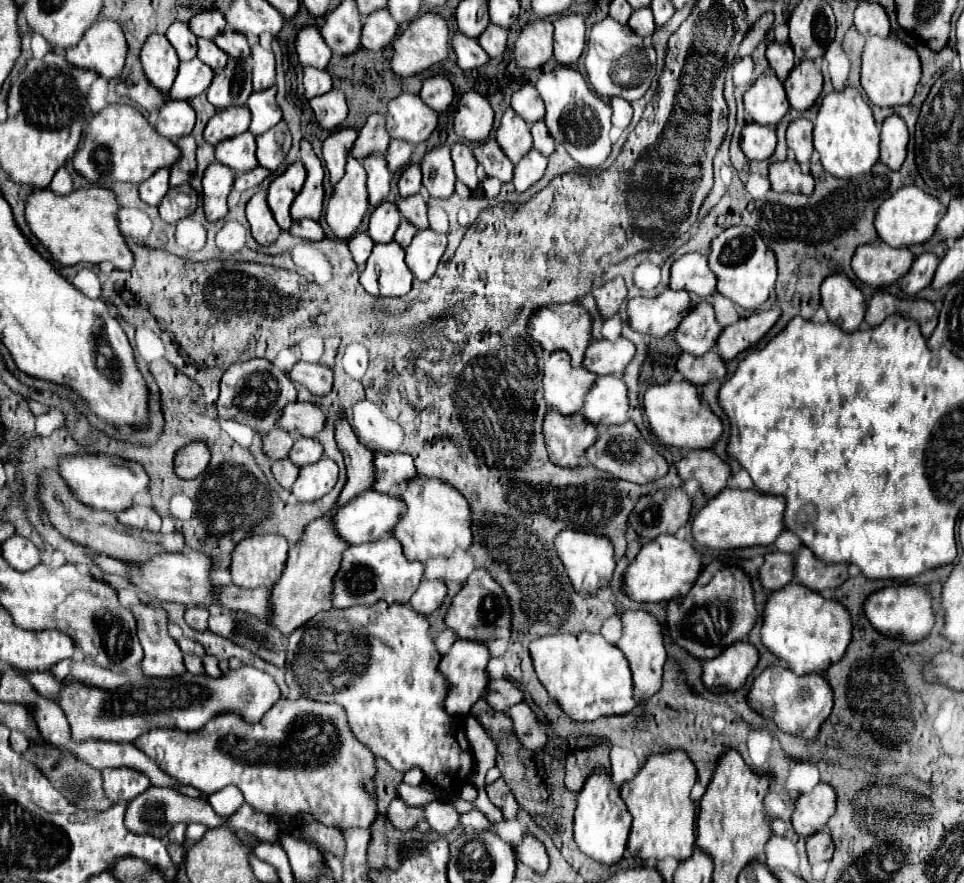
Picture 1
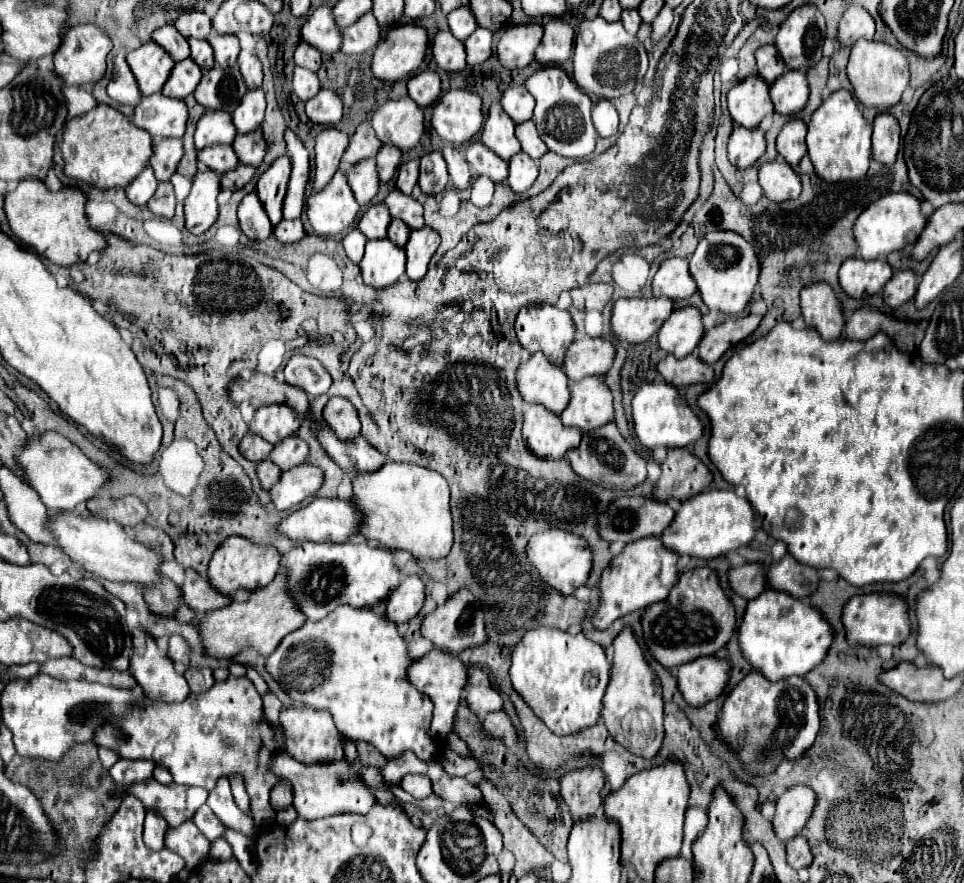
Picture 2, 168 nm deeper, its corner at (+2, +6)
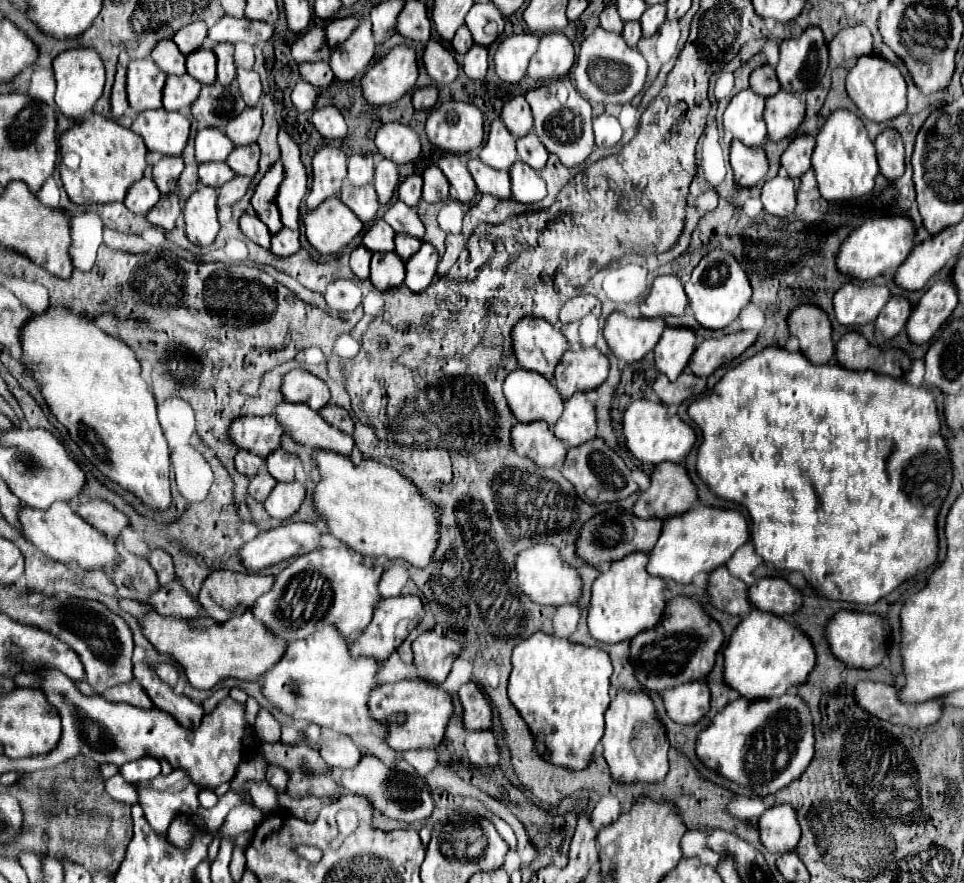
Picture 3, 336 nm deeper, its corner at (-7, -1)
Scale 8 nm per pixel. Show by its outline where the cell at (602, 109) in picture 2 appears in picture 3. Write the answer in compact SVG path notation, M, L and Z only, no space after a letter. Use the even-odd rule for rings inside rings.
M600 115L594 119L596 147L614 147L622 139L622 125L614 115Z

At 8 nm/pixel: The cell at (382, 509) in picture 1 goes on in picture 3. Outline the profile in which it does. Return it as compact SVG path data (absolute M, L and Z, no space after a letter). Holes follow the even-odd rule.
M322 521L286 523L248 541L240 551L240 557L248 569L260 571L264 567L276 565L278 561L318 549L320 537L324 533L326 525Z

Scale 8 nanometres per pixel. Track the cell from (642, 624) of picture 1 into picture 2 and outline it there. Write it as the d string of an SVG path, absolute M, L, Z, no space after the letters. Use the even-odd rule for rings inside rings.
M625 628L615 638L615 654L613 654L613 666L611 666L611 678L609 686L603 696L603 708L601 708L601 720L605 728L609 730L611 738L615 738L617 744L627 748L631 754L641 758L653 758L663 742L663 700L661 692L657 692L657 678L653 670L647 666L643 658L643 650L633 638L631 630Z

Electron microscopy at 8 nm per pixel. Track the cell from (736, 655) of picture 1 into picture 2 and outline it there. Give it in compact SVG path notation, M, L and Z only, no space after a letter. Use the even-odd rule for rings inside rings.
M697 658L675 670L677 688L689 706L699 708L723 692L729 672L731 666L725 658Z

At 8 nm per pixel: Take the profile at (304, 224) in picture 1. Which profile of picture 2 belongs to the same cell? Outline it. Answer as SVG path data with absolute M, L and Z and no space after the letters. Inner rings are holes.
M281 220L275 228L273 228L273 236L281 242L281 244L291 244L297 242L301 238L305 238L305 230L301 220Z

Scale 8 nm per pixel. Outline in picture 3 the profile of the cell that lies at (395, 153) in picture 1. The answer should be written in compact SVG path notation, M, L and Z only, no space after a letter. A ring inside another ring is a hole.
M380 159L376 163L376 175L374 175L374 189L378 193L378 201L384 205L394 197L394 191L398 187L398 165L388 159Z

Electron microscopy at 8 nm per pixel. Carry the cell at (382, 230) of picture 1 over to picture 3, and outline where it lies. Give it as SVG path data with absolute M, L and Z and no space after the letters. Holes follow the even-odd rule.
M376 219L362 237L362 245L370 251L394 251L394 229L384 221Z

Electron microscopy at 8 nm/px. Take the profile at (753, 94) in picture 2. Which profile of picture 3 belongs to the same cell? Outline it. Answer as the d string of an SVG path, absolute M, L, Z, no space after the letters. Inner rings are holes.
M744 89L732 97L724 111L724 133L740 139L750 147L766 143L764 99L752 89Z

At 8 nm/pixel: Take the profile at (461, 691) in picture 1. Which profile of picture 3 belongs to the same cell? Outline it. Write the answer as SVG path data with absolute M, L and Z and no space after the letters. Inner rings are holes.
M402 679L396 683L386 683L374 689L374 695L370 697L370 713L374 719L384 721L392 713L402 711L406 713L406 721L402 725L390 723L388 727L388 745L396 751L408 751L408 749L436 749L442 739L444 731L448 727L448 721L454 713L452 697L446 689L440 685L434 685L426 679Z

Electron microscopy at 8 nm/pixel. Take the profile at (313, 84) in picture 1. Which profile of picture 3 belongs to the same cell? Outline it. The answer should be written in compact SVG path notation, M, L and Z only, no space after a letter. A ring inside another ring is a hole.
M298 81L294 91L292 91L292 103L296 105L298 111L312 111L316 107L316 97L318 97L318 89L306 81Z

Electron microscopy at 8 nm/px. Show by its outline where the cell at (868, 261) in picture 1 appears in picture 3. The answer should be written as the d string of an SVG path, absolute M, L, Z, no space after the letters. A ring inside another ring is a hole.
M844 283L834 295L836 319L848 329L858 329L876 321L880 309L890 297L892 293L886 285Z

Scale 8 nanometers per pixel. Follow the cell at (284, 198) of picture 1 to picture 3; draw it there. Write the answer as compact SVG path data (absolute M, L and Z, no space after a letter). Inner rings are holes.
M274 163L268 173L264 175L264 179L258 183L254 197L252 197L252 207L258 213L258 217L268 225L270 233L278 233L284 225L280 221L280 213L278 213L278 205L276 205L276 195L278 189L284 181L284 167L282 163Z

